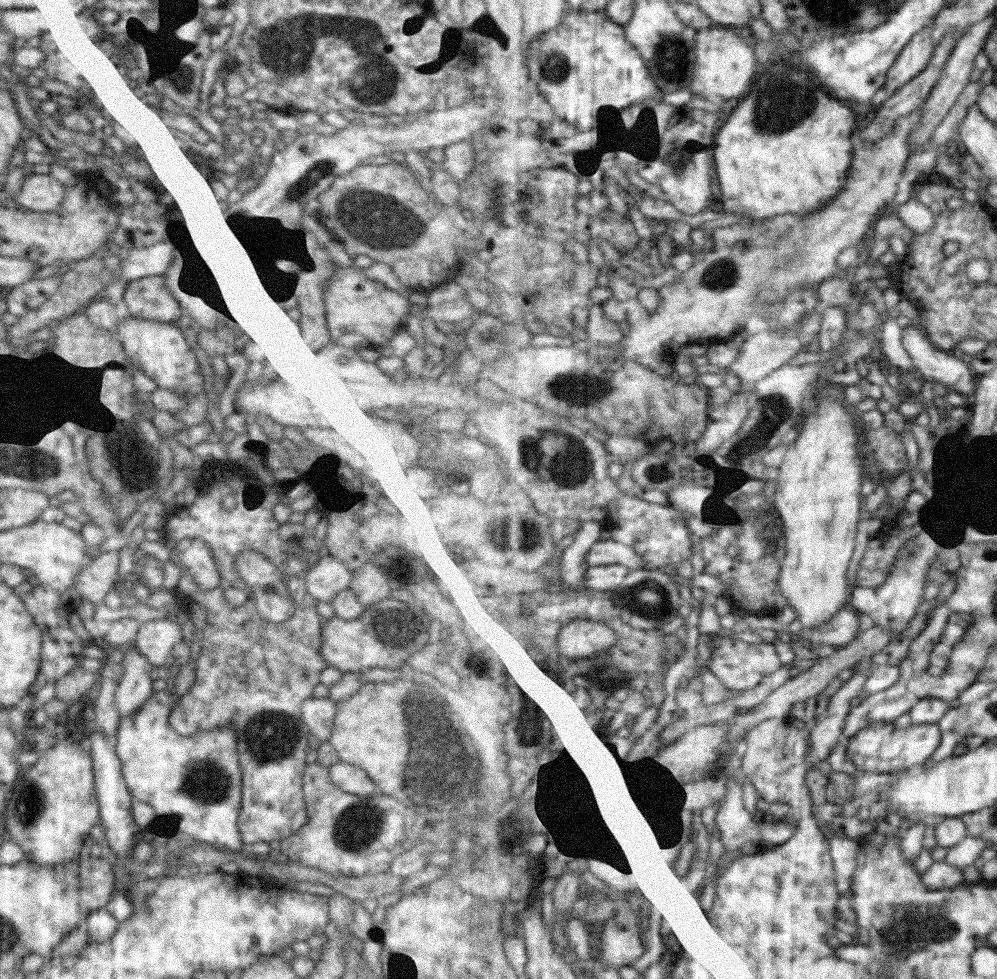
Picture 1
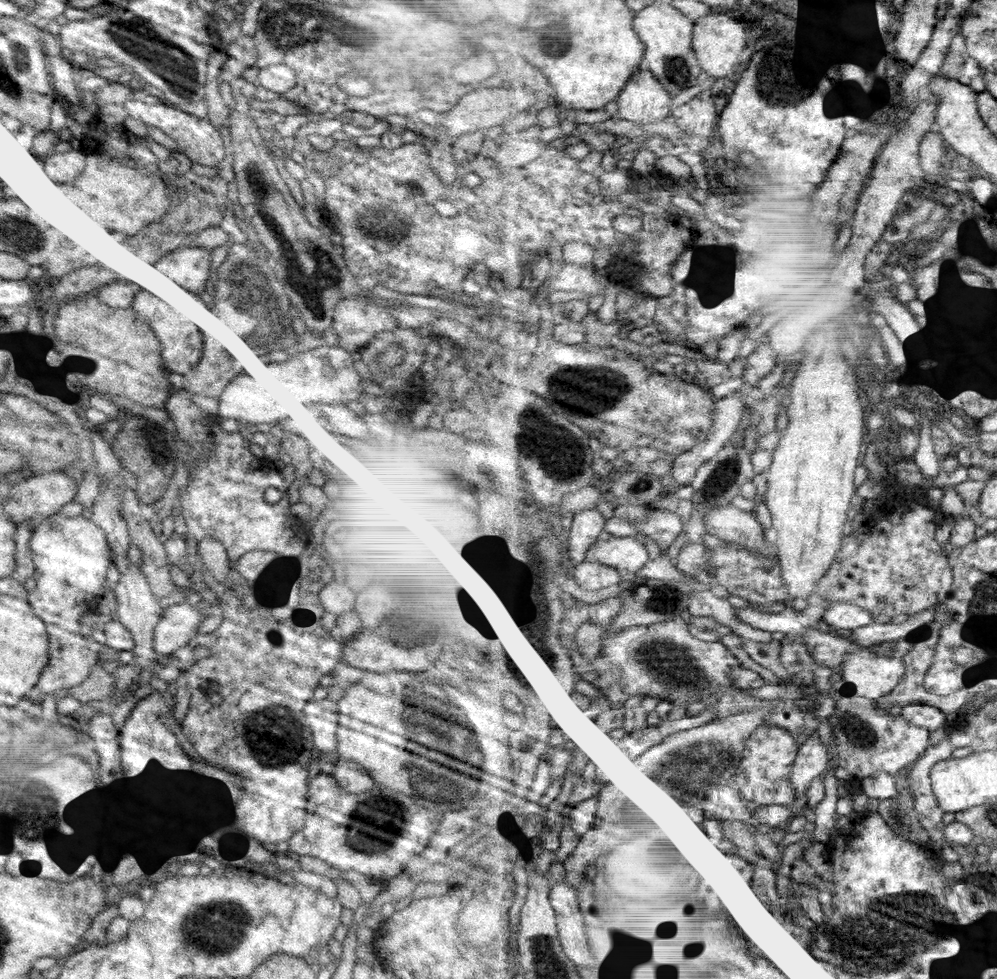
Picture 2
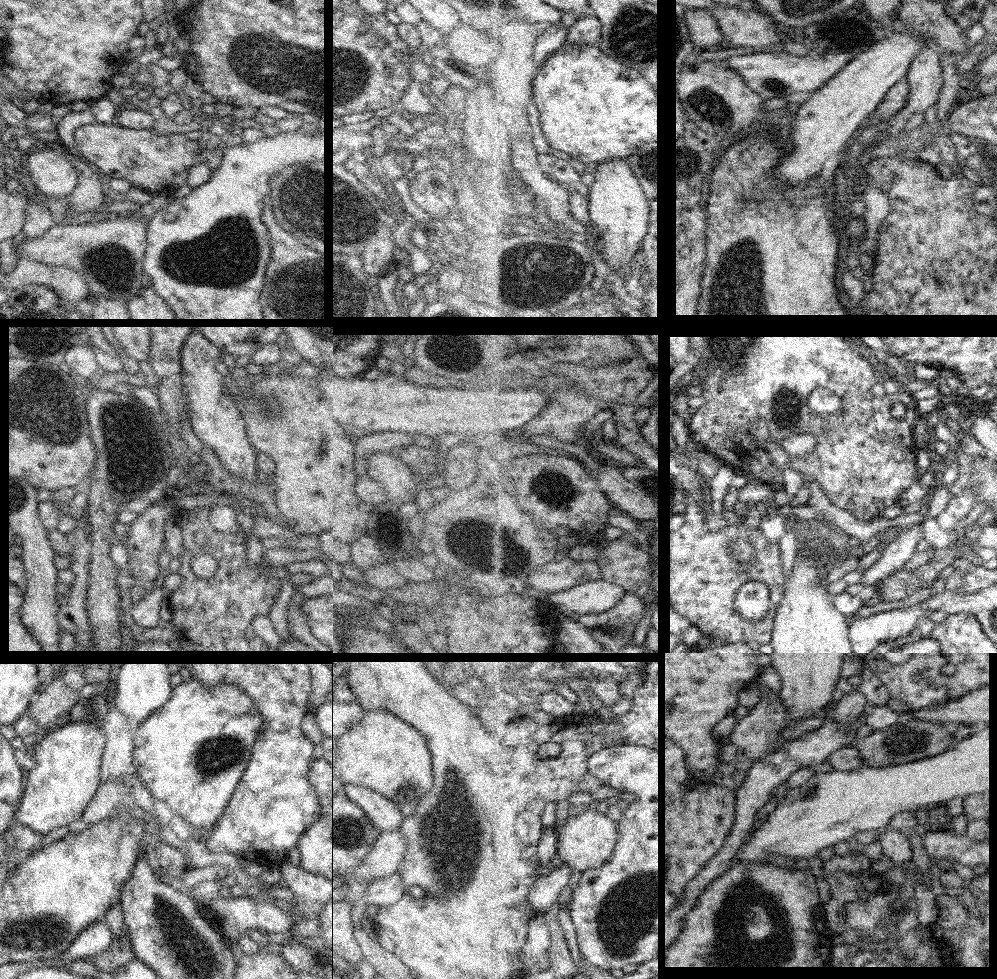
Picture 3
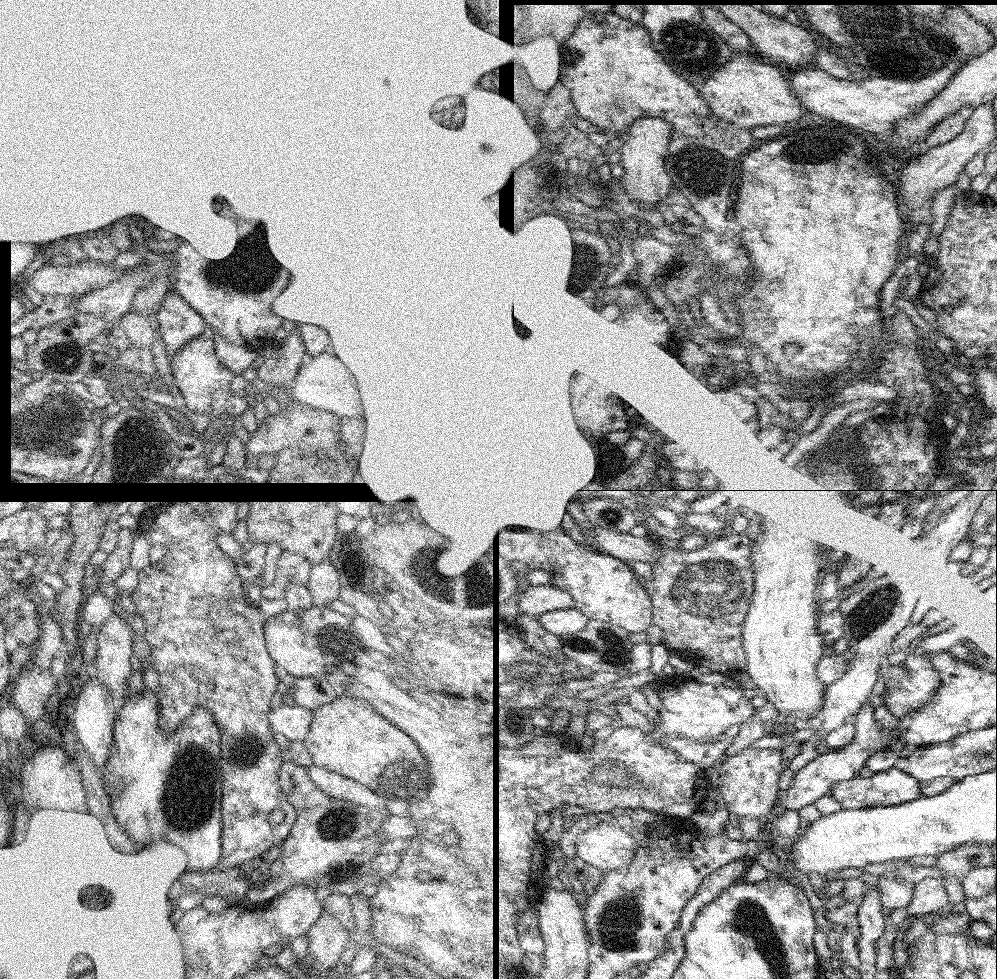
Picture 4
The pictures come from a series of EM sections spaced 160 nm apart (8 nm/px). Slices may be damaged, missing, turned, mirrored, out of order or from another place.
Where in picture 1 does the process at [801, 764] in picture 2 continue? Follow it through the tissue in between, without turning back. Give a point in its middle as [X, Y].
[827, 731]

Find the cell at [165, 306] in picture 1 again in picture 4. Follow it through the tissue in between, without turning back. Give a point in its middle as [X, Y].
[178, 324]

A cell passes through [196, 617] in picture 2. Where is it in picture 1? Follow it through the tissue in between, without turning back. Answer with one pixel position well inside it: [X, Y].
[155, 638]

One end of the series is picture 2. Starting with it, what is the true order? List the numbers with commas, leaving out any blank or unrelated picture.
2, 1, 4, 3

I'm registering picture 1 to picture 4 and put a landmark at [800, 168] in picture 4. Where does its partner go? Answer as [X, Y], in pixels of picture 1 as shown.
[764, 148]

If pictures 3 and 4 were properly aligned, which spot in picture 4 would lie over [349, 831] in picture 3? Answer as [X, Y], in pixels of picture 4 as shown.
[335, 824]

